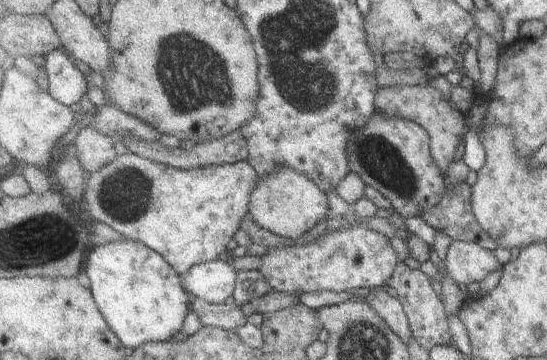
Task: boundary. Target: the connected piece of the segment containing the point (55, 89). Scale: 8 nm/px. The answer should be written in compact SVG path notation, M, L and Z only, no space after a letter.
M54 51L46 57L45 72L49 93L66 106L80 102L90 86L64 51Z

